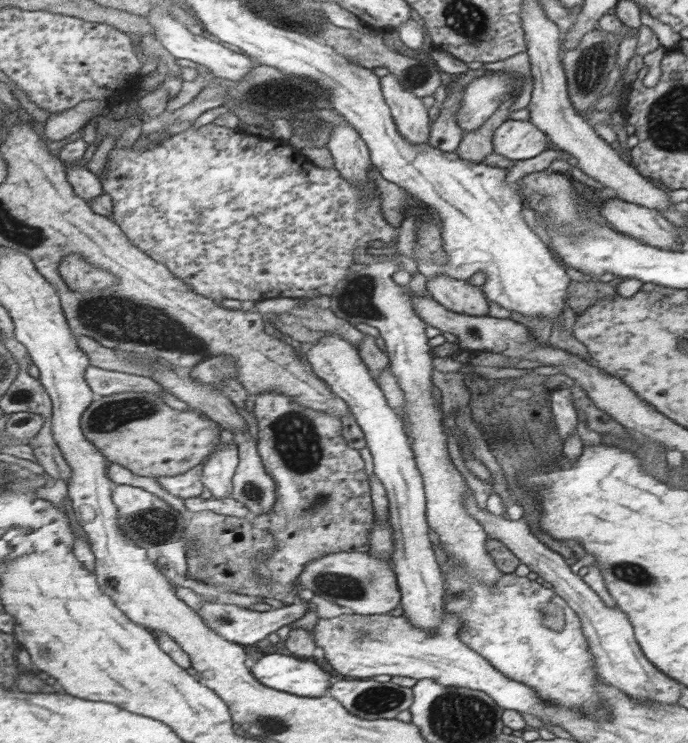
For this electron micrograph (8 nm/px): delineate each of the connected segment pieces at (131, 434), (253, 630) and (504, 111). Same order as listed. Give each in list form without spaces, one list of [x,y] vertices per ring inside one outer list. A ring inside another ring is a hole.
[[[125,392],[98,397],[82,419],[85,435],[109,457],[138,476],[161,477],[182,474],[209,456],[220,441],[221,426],[196,412],[168,408],[154,392]]]
[[[299,598],[286,607],[270,609],[265,612],[254,611],[247,608],[238,607],[237,605],[222,602],[221,600],[209,600],[203,602],[203,605],[198,609],[201,619],[205,621],[208,628],[212,628],[214,633],[217,633],[224,639],[236,644],[251,645],[257,644],[260,640],[268,637],[271,632],[276,632],[282,626],[290,625],[298,618],[304,616],[308,610],[309,603]]]
[[[516,98],[502,101],[484,124],[473,131],[464,133],[456,150],[458,156],[475,163],[483,163],[485,156],[493,152],[493,136],[504,121],[508,119],[528,121],[530,111],[527,107],[513,112],[508,109],[515,100]]]

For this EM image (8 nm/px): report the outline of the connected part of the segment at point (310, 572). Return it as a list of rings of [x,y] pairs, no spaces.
[[[337,552],[314,559],[302,572],[299,586],[340,606],[352,608],[359,615],[386,615],[402,603],[400,586],[390,561],[362,552]]]

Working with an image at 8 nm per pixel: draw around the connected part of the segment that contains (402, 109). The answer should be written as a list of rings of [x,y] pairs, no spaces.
[[[394,74],[382,76],[381,80],[385,99],[393,109],[393,119],[402,136],[415,145],[426,142],[428,134],[431,133],[428,128],[430,118],[426,106],[422,104],[422,98],[404,89]]]

